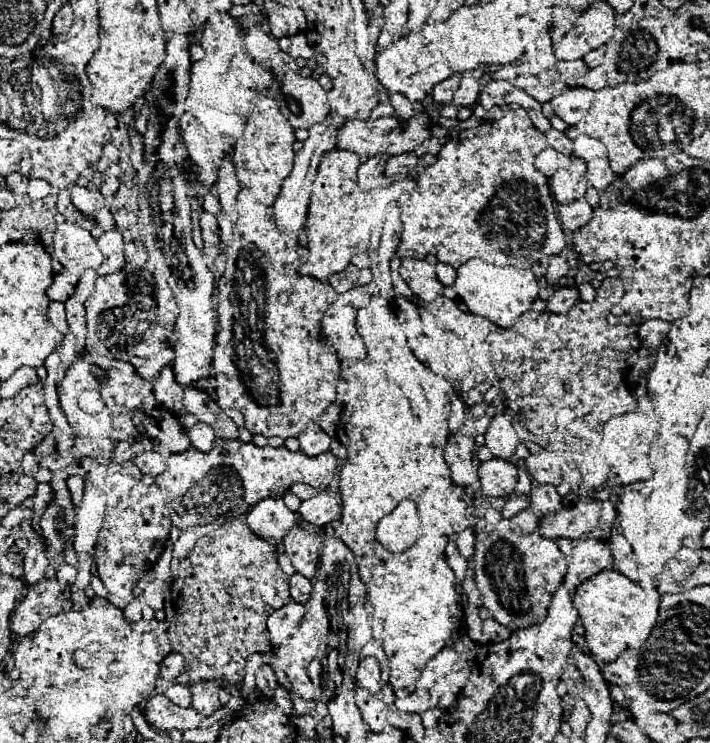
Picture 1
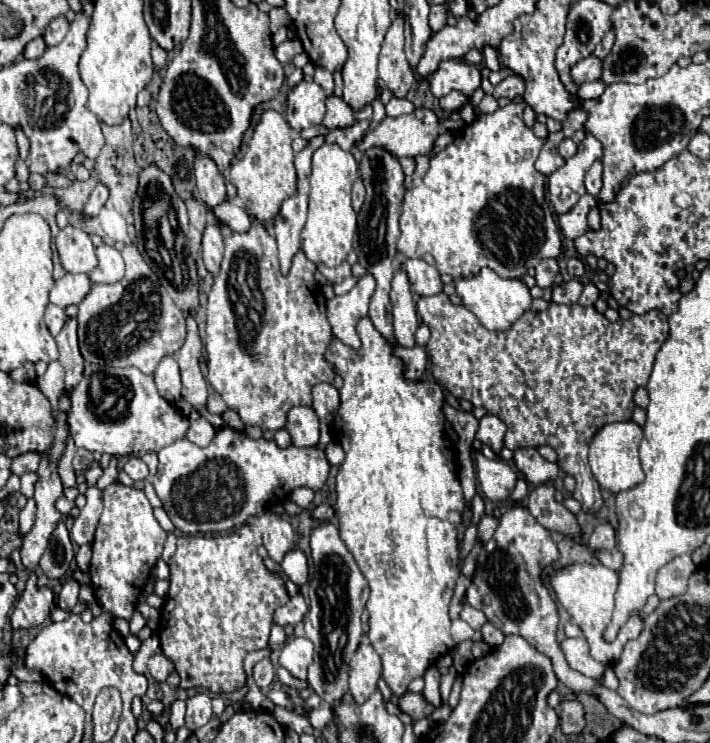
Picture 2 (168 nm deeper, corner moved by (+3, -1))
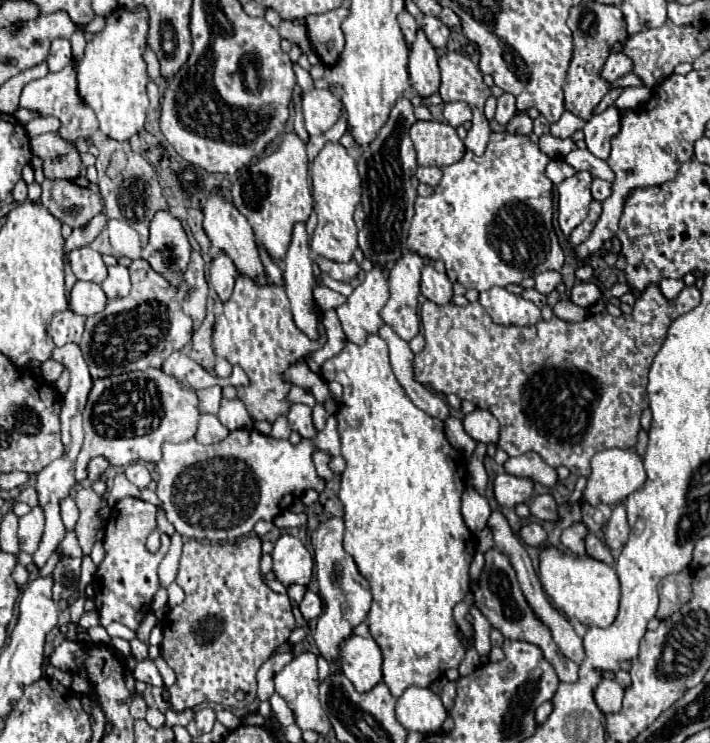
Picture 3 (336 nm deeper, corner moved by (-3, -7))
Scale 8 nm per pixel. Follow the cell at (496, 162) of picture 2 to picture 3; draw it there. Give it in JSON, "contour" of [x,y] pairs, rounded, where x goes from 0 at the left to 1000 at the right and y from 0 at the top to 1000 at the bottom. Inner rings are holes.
{"contour":[[[693,179],[690,184],[690,192],[687,192],[687,201],[679,211],[668,209],[665,203],[656,203],[656,209],[639,219],[639,222],[631,222],[631,225],[623,225],[623,244],[620,249],[611,254],[611,262],[606,265],[589,265],[586,268],[586,289],[580,295],[580,306],[577,306],[577,319],[575,319],[575,335],[577,338],[586,338],[589,343],[594,346],[603,346],[603,349],[611,349],[611,351],[625,351],[628,357],[628,370],[637,381],[651,381],[656,389],[670,389],[670,392],[685,392],[690,386],[713,386],[718,381],[732,381],[738,373],[752,373],[763,365],[789,365],[792,357],[794,357],[794,341],[786,330],[786,319],[780,314],[780,306],[777,306],[777,254],[780,254],[780,246],[769,238],[766,227],[769,222],[775,219],[775,211],[766,209],[761,203],[758,195],[752,195],[741,182],[715,182],[715,179]]]}

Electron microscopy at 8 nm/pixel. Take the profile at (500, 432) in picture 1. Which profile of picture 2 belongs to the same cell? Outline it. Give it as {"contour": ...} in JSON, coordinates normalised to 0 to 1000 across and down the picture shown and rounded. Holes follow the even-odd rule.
{"contour":[[[682,559],[676,564],[670,591],[687,599],[696,610],[704,610],[710,602],[710,585],[713,585],[713,569],[699,559]]]}

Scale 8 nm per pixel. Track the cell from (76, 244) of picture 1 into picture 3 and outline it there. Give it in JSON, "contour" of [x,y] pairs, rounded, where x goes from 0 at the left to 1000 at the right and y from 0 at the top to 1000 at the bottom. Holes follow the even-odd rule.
{"contour":[[[115,332],[110,338],[101,338],[96,343],[99,359],[104,365],[104,370],[113,378],[130,378],[130,381],[144,381],[152,370],[149,357],[144,351],[144,343],[127,332]]]}

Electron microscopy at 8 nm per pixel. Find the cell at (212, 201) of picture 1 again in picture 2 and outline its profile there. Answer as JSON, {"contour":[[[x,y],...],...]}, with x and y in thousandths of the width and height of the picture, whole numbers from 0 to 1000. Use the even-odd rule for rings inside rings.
{"contour":[[[313,271],[310,276],[304,276],[299,281],[299,289],[315,300],[318,306],[324,306],[327,311],[349,311],[352,308],[352,292],[346,289],[344,279],[332,276],[330,271]]]}

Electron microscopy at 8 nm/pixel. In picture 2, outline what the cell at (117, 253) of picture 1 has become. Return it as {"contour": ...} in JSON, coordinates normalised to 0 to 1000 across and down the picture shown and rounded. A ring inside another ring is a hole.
{"contour":[[[144,327],[135,332],[135,343],[138,359],[127,367],[130,381],[163,381],[175,373],[175,349],[163,332]]]}

